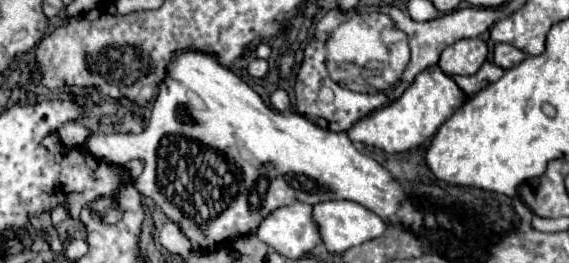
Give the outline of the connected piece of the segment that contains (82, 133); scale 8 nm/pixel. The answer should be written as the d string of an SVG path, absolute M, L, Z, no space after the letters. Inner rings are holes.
M71 122L71 124L64 124L63 128L59 129L59 138L63 142L65 148L73 148L83 144L87 138L91 136L89 128L85 128L83 124Z

